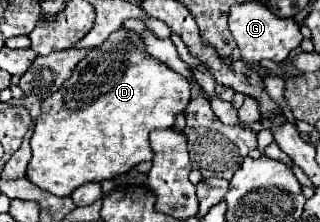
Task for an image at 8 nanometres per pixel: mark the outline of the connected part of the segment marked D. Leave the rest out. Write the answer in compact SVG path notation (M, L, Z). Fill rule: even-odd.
M119 27L109 35L105 43L93 47L81 63L77 63L71 77L55 91L49 99L41 103L41 115L35 123L31 137L33 159L27 167L27 177L31 183L49 191L53 195L71 195L79 185L89 181L113 179L127 173L141 161L153 159L153 149L149 145L149 133L153 129L171 129L179 113L185 111L191 101L189 81L167 67L163 61L151 57L145 49L145 39L139 33Z

